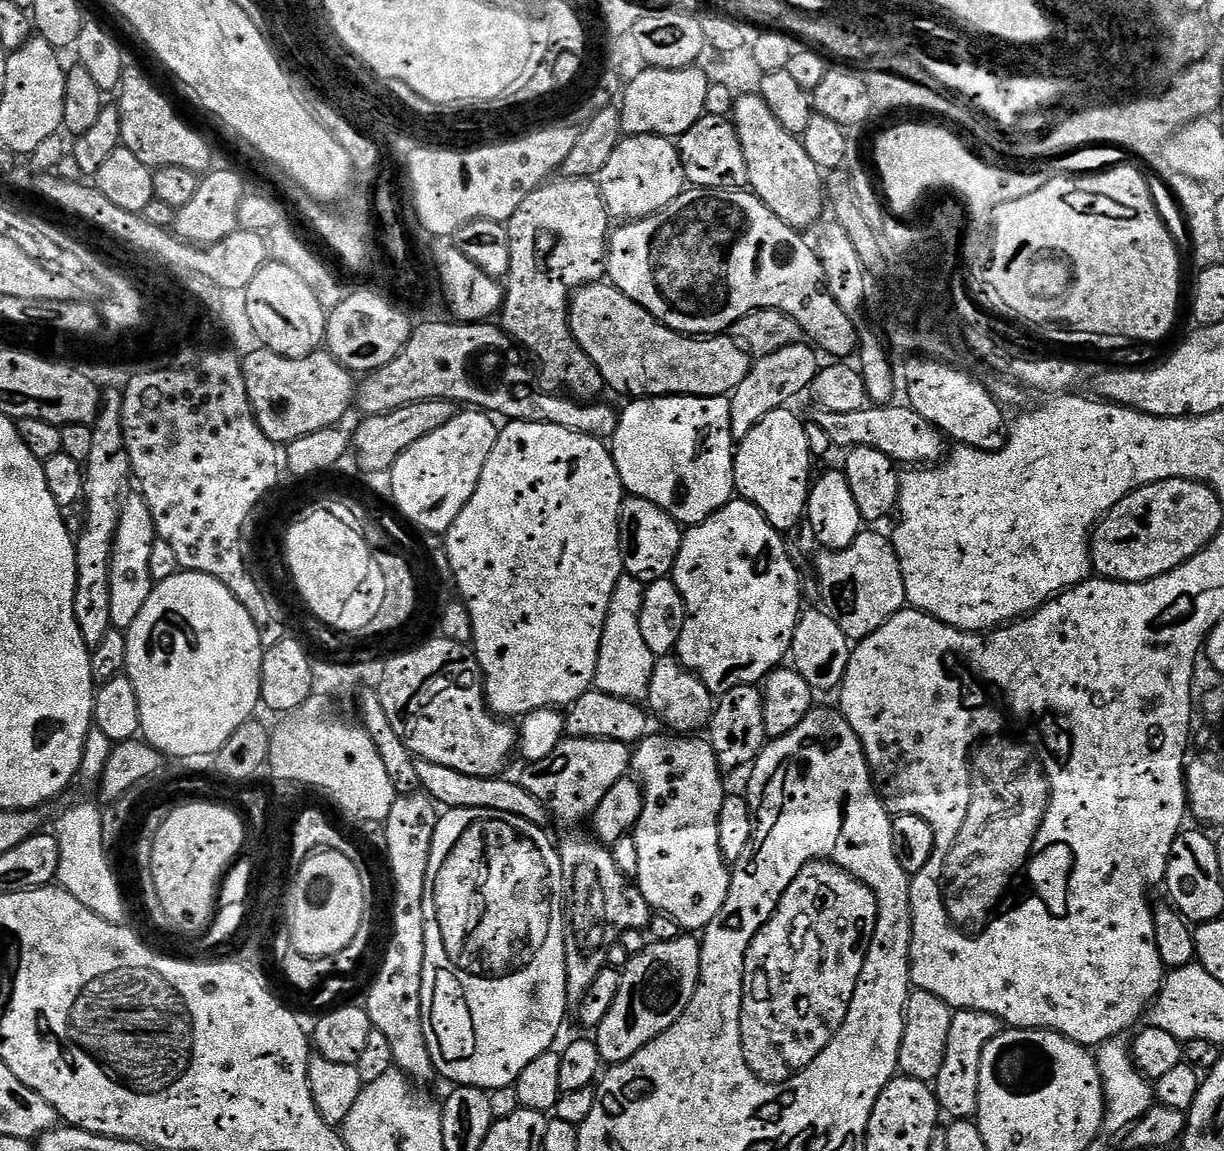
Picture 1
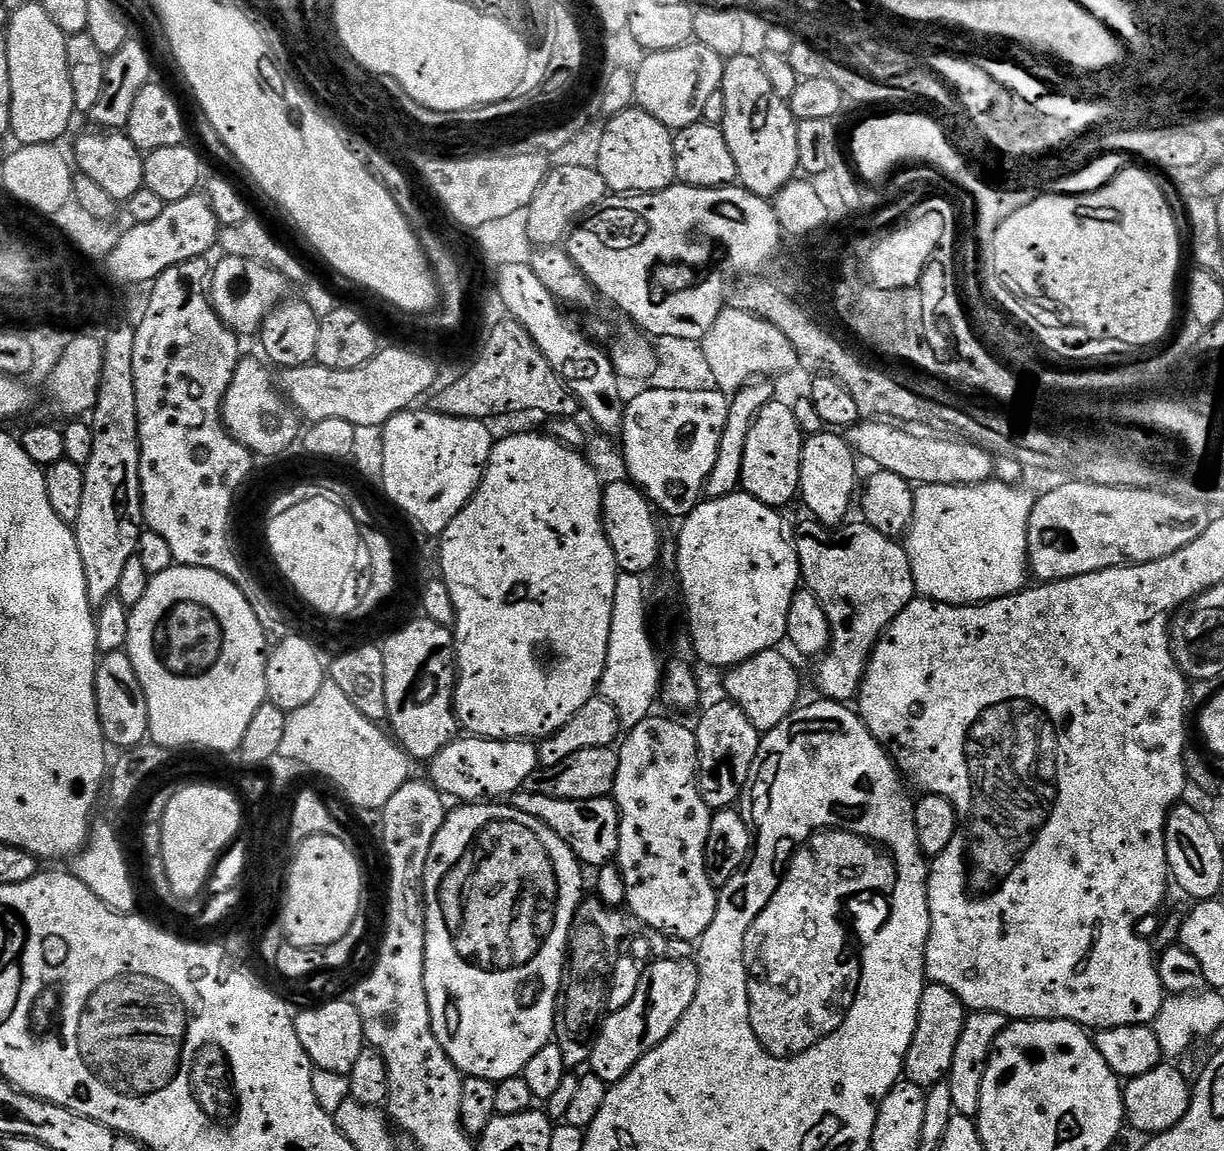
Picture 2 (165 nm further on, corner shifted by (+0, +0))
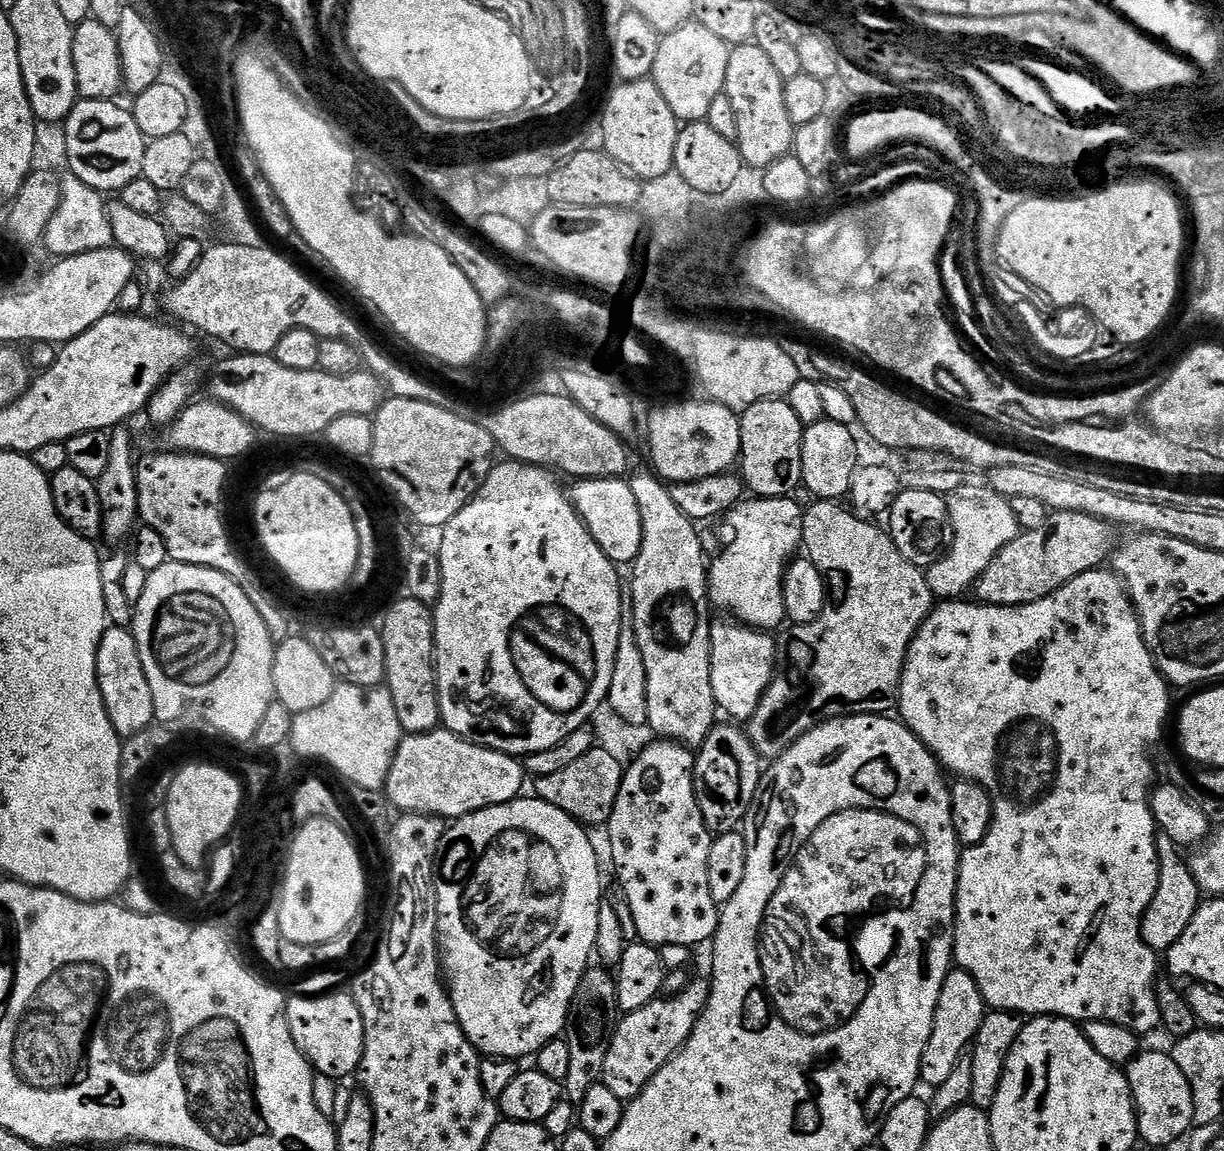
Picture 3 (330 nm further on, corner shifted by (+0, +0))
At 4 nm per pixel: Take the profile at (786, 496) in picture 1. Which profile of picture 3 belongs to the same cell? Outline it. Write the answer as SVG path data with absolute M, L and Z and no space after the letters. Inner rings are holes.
M787 399L764 400L740 416L739 471L749 493L760 498L787 497L802 481L802 438L805 426Z

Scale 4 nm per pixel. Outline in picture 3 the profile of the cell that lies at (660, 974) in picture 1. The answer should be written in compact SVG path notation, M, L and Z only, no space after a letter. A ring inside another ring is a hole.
M693 979L677 996L651 1000L642 1010L627 1013L612 1030L610 1050L606 1054L602 1082L625 1102L641 1090L670 1062L673 1054L690 1038L698 1018L704 1013L710 984L707 979Z

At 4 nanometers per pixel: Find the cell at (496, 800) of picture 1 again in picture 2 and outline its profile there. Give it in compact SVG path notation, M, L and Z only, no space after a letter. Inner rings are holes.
M521 790L511 797L510 804L519 812L530 814L530 818L538 818L546 826L550 826L550 830L554 830L558 834L558 838L562 838L562 842L566 842L566 846L570 846L572 853L589 869L592 867L592 870L599 870L605 865L611 865L619 857L620 808L615 799L608 796L599 796L598 798L586 798L585 800L559 800L546 794Z

